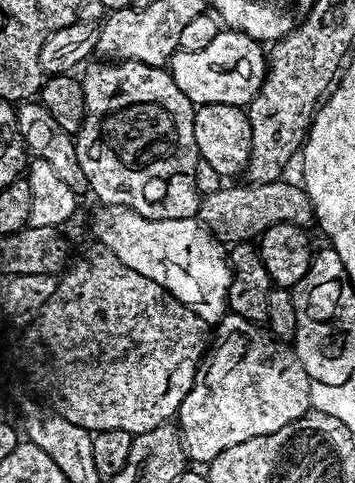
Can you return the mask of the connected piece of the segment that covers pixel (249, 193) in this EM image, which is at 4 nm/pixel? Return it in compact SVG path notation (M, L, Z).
M277 181L274 183L251 183L244 187L221 185L217 192L203 196L198 212L199 222L216 239L225 245L259 240L260 236L279 223L307 228L313 222L312 203L303 186Z

